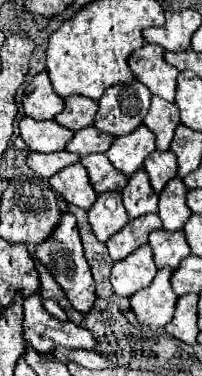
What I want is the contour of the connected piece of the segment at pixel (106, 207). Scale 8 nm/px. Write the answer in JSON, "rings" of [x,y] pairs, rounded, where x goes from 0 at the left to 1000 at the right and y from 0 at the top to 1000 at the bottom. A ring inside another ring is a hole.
{"rings":[[[594,513],[485,519],[475,540],[436,561],[436,577],[485,641],[525,641],[525,630],[584,620],[644,588]]]}

